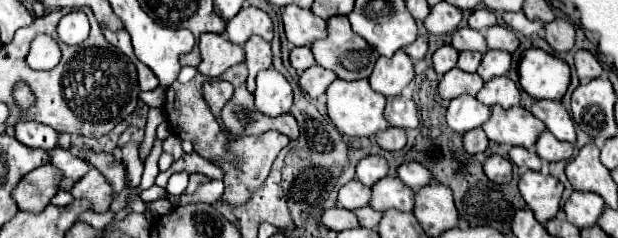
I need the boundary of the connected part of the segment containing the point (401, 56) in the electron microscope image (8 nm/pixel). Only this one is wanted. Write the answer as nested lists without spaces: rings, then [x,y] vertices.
[[[398,50],[392,58],[378,58],[370,76],[370,86],[384,96],[398,96],[412,82],[412,78],[414,70],[410,66],[410,58],[404,50]]]

